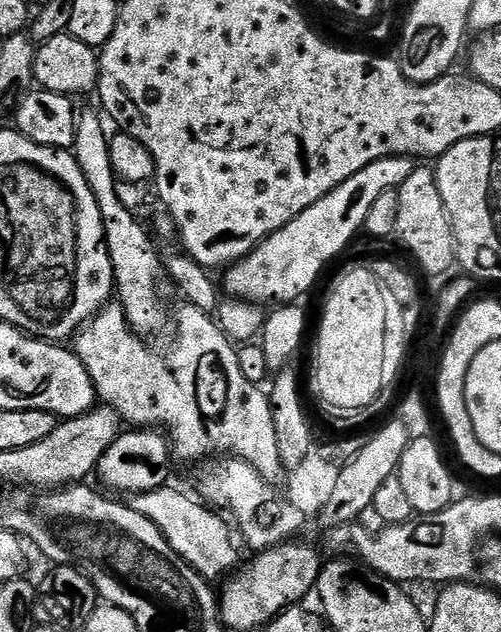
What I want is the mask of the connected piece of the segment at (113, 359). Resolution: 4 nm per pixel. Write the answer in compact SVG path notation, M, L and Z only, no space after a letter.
M110 303L90 317L77 330L76 341L76 355L83 367L87 367L87 375L91 375L98 398L108 408L115 409L126 426L138 429L163 427L176 460L178 457L181 461L201 463L218 455L228 455L255 467L255 471L270 483L282 476L273 407L269 404L266 390L243 379L234 342L225 336L220 324L210 314L199 311L199 307L194 305L181 303L177 309L177 338L166 357L141 342L144 340L133 332L120 303Z

